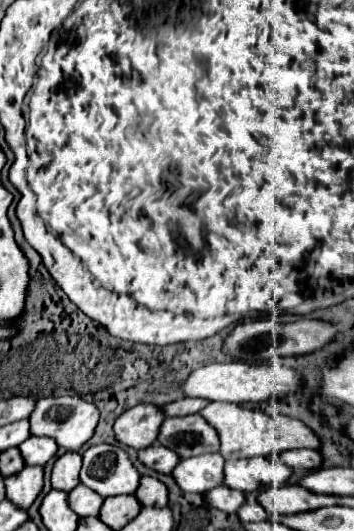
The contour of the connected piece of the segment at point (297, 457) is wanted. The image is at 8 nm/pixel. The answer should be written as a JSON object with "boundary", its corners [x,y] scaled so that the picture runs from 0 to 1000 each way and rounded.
{"boundary":[[[884,846],[799,849],[799,853],[777,857],[777,864],[788,872],[805,872],[805,876],[828,879],[828,883],[845,883],[845,879],[856,879],[856,883],[895,883],[895,879],[907,879],[907,868],[912,868],[907,853],[884,849]]]}

